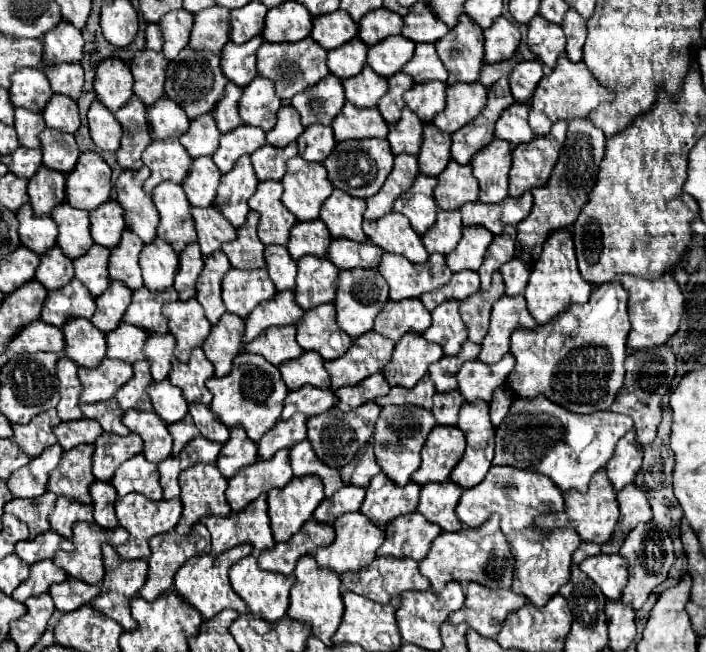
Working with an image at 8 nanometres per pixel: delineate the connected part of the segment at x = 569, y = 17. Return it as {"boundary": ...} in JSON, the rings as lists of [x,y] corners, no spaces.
{"boundary":[[[569,10],[565,14],[565,20],[561,26],[567,36],[567,56],[571,62],[579,62],[583,56],[583,44],[585,44],[585,36],[587,36],[585,20],[579,14],[575,14],[575,10]]]}

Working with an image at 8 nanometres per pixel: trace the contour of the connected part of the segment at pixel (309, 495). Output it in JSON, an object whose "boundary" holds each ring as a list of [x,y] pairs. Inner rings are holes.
{"boundary":[[[315,476],[293,478],[283,490],[271,490],[267,504],[275,542],[287,542],[311,518],[323,498],[323,484]]]}

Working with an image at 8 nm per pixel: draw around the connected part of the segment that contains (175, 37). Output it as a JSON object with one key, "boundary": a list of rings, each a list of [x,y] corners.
{"boundary":[[[171,10],[161,18],[161,30],[163,30],[163,54],[167,60],[175,60],[179,52],[189,44],[193,26],[193,14],[187,10]]]}

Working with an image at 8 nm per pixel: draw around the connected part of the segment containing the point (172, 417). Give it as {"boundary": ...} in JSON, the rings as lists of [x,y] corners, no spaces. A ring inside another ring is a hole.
{"boundary":[[[169,380],[165,382],[151,382],[147,388],[147,394],[153,402],[153,408],[159,418],[163,418],[165,424],[179,422],[187,414],[187,402],[177,386],[173,386]]]}

